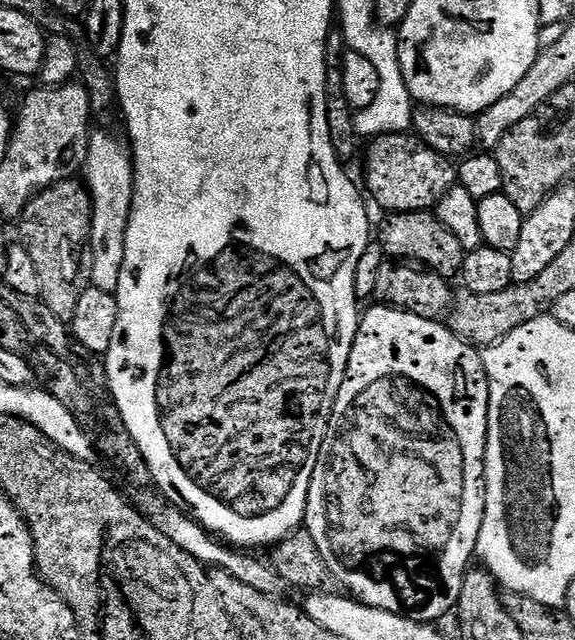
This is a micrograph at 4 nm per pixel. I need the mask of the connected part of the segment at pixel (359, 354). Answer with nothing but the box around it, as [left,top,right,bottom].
[304,303,489,623]

